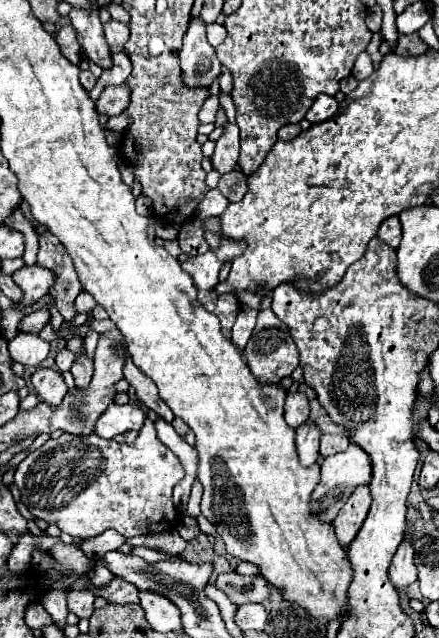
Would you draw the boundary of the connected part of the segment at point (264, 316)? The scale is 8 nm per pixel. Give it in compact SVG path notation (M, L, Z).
M271 309L259 311L255 331L253 331L243 353L245 353L245 359L247 359L251 373L261 383L279 383L283 377L289 377L293 373L293 369L299 365L299 351L291 339L289 329L285 327L283 321L277 319L277 315Z

